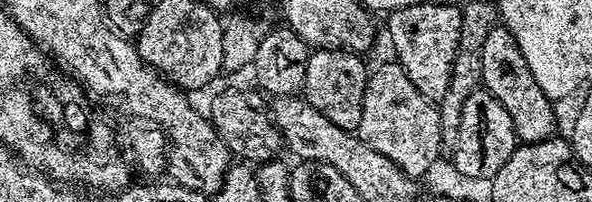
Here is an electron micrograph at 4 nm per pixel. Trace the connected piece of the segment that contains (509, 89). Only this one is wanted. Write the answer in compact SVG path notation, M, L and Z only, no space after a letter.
M498 24L488 32L488 40L482 49L482 86L504 108L508 108L508 116L512 116L514 137L519 143L543 142L555 137L554 106L555 103L536 84L536 76L532 76L532 68L528 68L528 60L524 60L524 52L520 52L520 44L505 26Z

